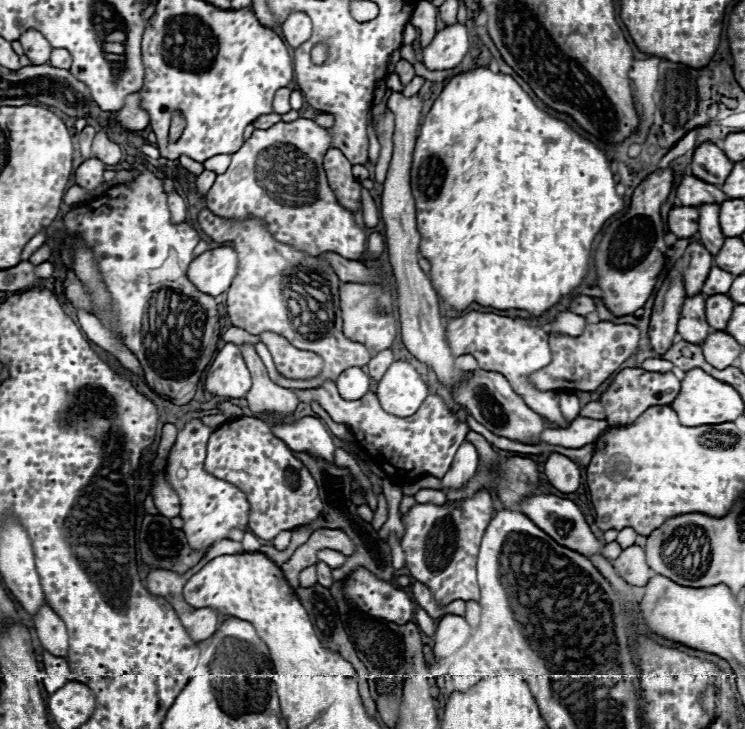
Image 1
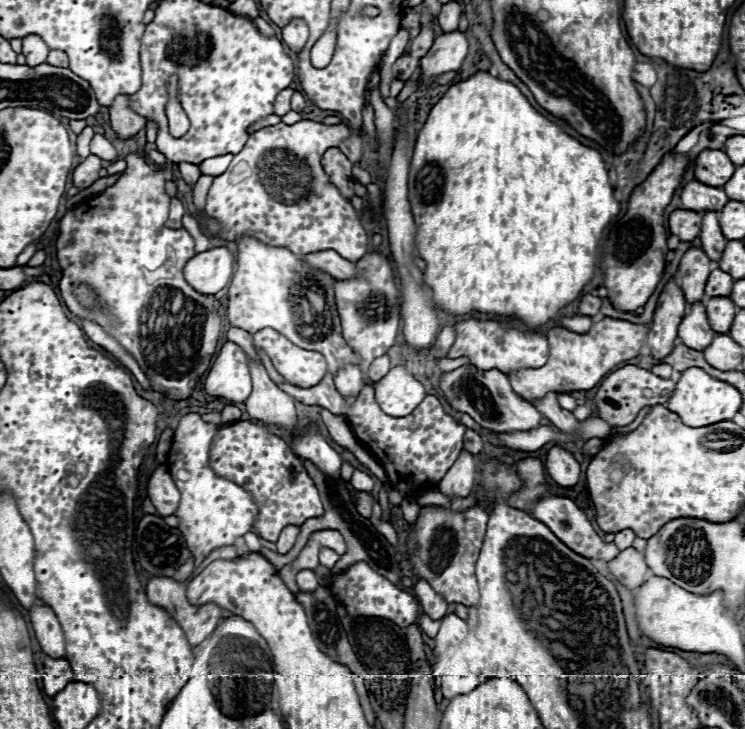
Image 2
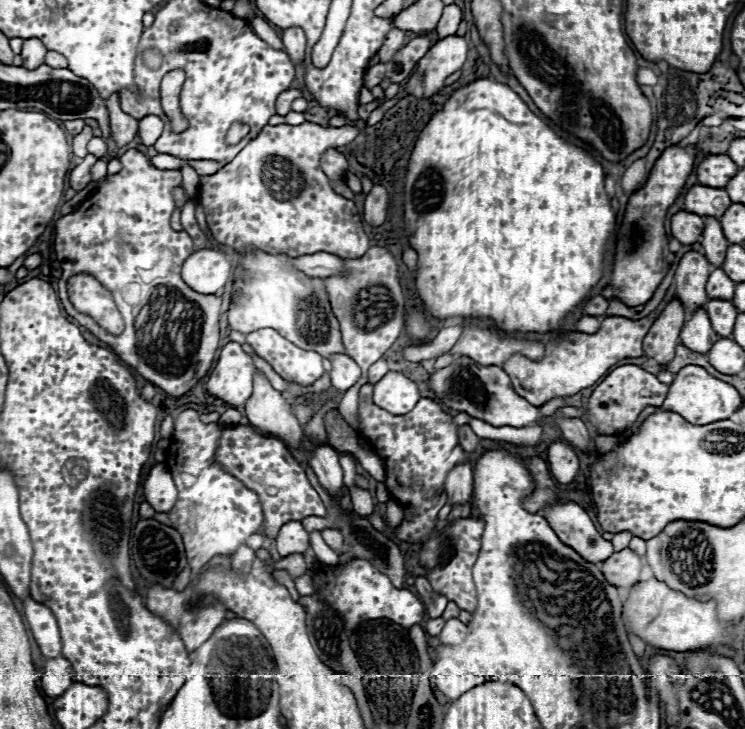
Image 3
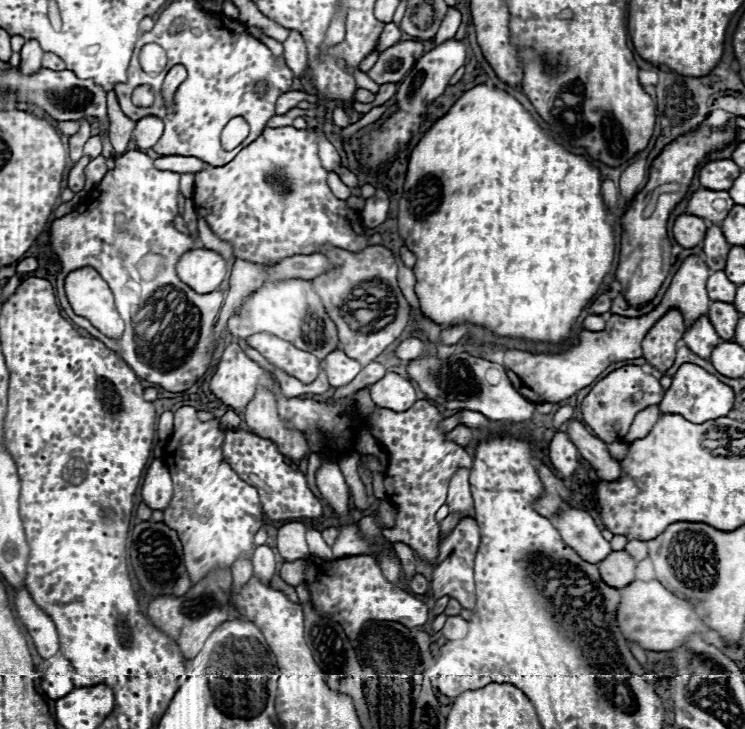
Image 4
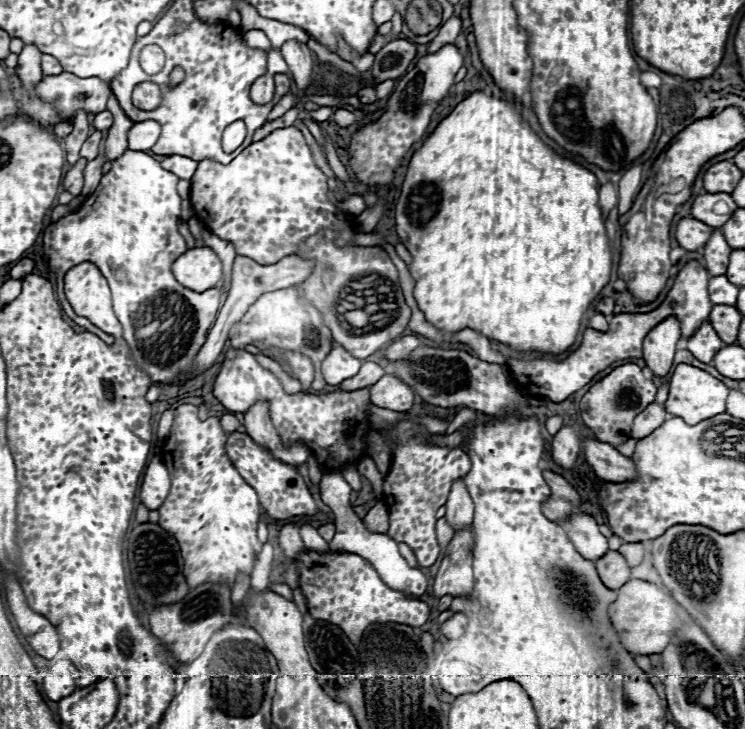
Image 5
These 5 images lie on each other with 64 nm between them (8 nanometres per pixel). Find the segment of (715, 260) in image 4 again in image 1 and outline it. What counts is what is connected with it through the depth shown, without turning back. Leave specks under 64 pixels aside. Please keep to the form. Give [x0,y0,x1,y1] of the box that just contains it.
[698,204,724,254]

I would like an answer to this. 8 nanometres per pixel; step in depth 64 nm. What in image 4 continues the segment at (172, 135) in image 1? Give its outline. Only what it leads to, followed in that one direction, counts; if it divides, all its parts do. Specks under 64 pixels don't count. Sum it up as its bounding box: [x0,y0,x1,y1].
[162,66,186,106]

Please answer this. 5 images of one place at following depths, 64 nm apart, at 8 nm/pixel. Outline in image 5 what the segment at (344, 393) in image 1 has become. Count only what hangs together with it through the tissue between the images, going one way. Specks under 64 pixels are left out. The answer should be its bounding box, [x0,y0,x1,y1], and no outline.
[322,346,362,386]

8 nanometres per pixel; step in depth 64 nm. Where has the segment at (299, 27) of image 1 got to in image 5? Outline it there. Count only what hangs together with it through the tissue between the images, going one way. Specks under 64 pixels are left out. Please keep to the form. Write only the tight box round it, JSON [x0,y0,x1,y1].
[282,40,312,88]

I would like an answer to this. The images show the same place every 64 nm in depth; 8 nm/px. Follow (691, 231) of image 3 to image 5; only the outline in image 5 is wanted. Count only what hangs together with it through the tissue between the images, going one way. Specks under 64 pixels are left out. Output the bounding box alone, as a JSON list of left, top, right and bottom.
[676,218,714,250]

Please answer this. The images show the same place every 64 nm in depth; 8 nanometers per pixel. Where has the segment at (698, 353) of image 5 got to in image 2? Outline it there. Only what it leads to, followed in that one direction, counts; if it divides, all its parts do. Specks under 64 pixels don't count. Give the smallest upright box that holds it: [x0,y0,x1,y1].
[678,302,716,350]

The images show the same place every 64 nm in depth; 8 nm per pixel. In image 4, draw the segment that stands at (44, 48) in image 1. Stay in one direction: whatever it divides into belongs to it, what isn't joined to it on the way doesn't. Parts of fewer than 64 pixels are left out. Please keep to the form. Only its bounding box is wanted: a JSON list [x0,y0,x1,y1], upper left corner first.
[20,40,44,74]

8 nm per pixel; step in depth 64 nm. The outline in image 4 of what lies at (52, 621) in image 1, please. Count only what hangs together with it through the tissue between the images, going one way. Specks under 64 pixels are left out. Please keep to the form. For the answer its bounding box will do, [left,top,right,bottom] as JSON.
[16,588,58,658]

